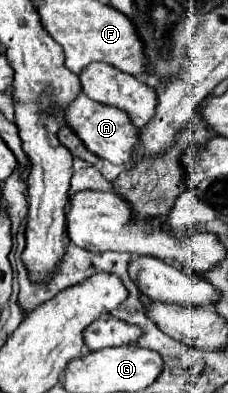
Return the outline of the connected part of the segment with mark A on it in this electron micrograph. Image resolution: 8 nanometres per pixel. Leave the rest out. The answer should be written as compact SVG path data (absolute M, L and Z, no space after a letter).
M79 95L75 99L75 103L71 103L71 107L65 111L65 115L67 115L67 119L65 119L67 125L75 129L75 133L81 137L81 141L85 143L85 147L91 153L95 153L101 159L115 163L115 165L127 165L133 161L141 131L125 111L97 103L97 101L91 101L85 95Z

